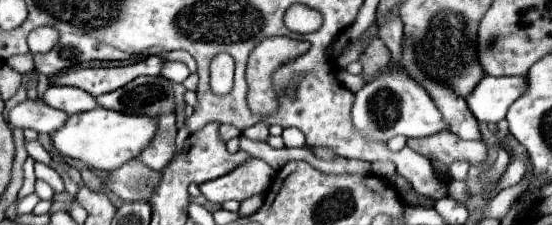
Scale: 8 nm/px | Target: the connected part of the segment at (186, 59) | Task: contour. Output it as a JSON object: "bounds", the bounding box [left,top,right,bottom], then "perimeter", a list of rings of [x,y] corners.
{"bounds":[159,51,197,73],"perimeter":[[[169,51],[169,53],[159,53],[159,57],[163,57],[163,59],[179,59],[179,61],[183,61],[187,67],[189,67],[189,71],[191,73],[195,73],[195,69],[197,69],[197,65],[195,65],[195,59],[187,53],[187,51]]]}

